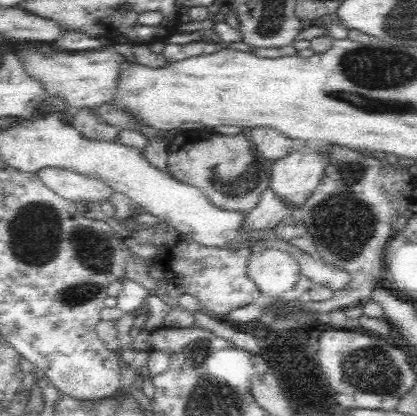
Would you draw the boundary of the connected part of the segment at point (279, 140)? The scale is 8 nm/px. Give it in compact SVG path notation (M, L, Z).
M271 127L251 129L251 143L263 161L272 163L285 157L295 146L295 142L287 135Z

